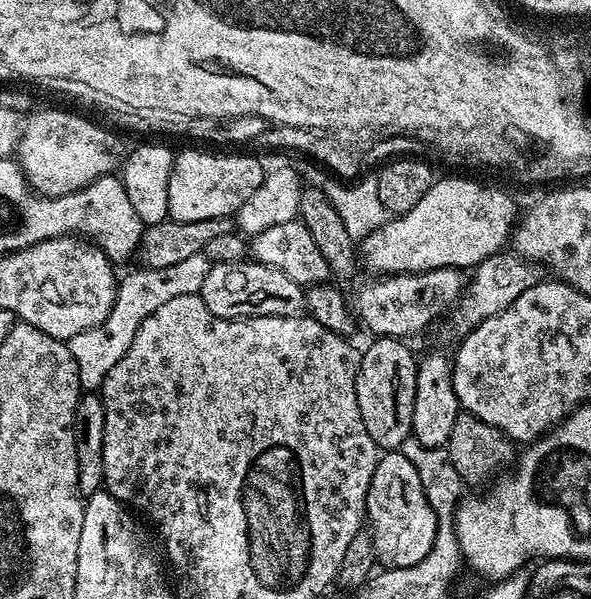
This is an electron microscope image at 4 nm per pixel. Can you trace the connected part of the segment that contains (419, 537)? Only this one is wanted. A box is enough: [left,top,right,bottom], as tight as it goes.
[365,451,439,569]

